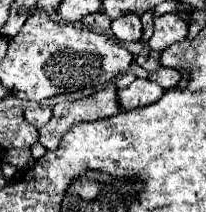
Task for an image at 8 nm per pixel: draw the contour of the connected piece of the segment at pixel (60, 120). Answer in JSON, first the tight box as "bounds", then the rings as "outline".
{"bounds":[39,84,123,150],"outline":[[[109,84],[107,88],[95,92],[93,96],[69,100],[55,104],[53,118],[39,128],[39,144],[47,150],[55,150],[59,146],[59,140],[63,134],[75,124],[75,122],[87,122],[97,120],[103,116],[115,116],[121,114],[123,108],[117,100],[117,86]]]}

